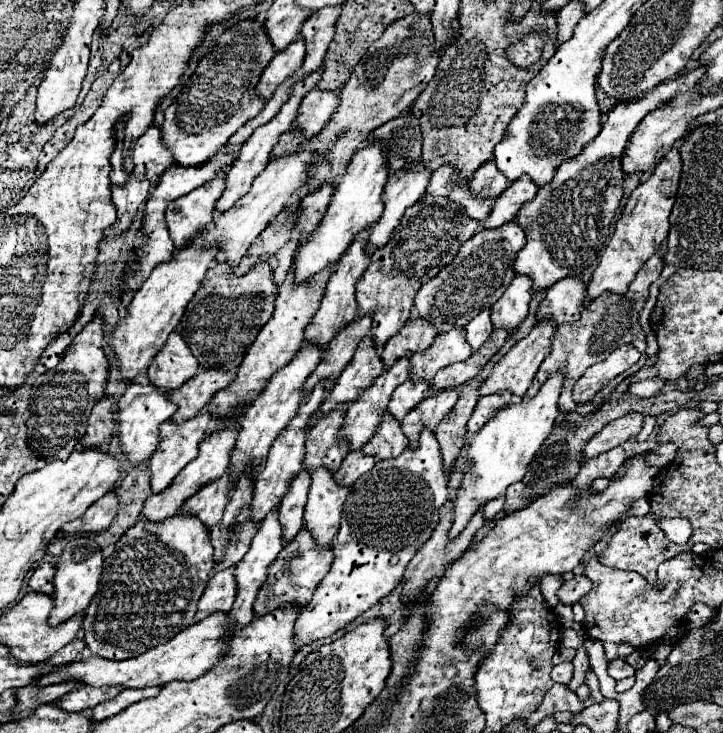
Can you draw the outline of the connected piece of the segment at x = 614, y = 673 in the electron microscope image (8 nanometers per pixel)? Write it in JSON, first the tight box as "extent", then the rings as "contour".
{"extent":[607,659,635,681],"contour":[[[615,659],[615,661],[609,663],[607,673],[609,673],[615,681],[619,681],[619,679],[625,679],[625,677],[635,675],[635,669],[633,669],[627,661],[623,661],[623,659]]]}

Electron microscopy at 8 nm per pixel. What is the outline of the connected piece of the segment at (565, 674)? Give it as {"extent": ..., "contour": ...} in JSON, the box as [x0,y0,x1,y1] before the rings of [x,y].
{"extent":[551,663,573,685],"contour":[[[561,663],[561,665],[555,665],[553,671],[551,671],[551,679],[555,683],[561,683],[561,685],[569,685],[573,677],[573,663]]]}

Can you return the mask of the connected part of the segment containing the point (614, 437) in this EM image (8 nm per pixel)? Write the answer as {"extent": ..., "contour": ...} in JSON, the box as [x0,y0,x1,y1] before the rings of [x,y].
{"extent":[585,413,645,459],"contour":[[[629,413],[617,421],[611,421],[609,425],[605,425],[603,431],[599,431],[587,445],[585,445],[585,459],[597,457],[625,441],[629,441],[631,437],[639,435],[641,427],[643,427],[643,419],[645,415],[641,413]]]}

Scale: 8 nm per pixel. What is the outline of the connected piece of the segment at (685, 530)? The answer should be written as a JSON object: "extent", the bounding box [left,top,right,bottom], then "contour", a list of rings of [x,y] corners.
{"extent":[657,519,693,543],"contour":[[[661,519],[661,521],[657,521],[659,523],[659,527],[663,529],[663,533],[667,535],[667,539],[669,541],[673,541],[673,543],[687,543],[689,541],[689,537],[693,535],[693,527],[689,525],[689,521],[685,521],[685,519]]]}

